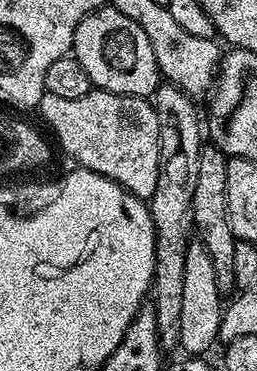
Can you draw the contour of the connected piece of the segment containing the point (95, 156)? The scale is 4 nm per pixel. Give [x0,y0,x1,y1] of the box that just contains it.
[39,89,161,200]

